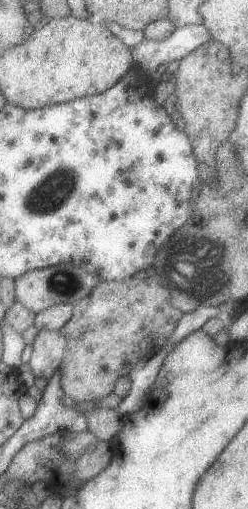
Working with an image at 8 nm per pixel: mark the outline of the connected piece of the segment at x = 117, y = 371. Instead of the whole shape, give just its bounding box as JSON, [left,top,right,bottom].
[62,279,184,403]

